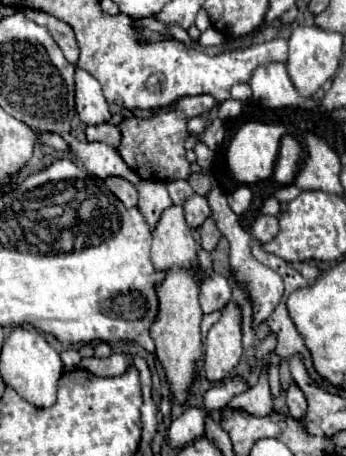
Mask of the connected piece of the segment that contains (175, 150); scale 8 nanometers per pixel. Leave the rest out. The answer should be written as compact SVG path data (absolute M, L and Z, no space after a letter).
M196 95L196 97L182 97L174 103L172 109L164 113L154 113L150 119L138 119L138 117L124 117L122 123L118 125L122 139L120 145L116 147L118 155L124 159L124 163L136 171L142 179L148 181L178 181L178 179L188 179L192 169L186 159L186 149L184 141L188 137L188 121L192 117L204 115L214 107L214 97L212 95Z

